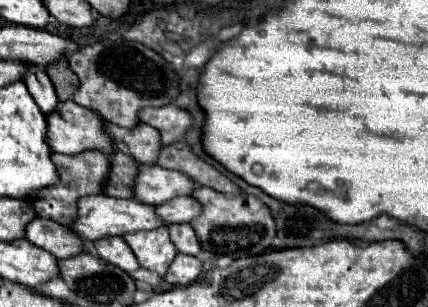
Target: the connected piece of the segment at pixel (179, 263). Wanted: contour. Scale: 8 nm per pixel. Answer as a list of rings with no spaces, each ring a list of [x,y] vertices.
[[[177,254],[173,264],[169,266],[169,272],[165,272],[163,280],[169,284],[175,284],[175,286],[187,286],[187,284],[195,282],[199,274],[201,274],[201,260],[199,258]]]

